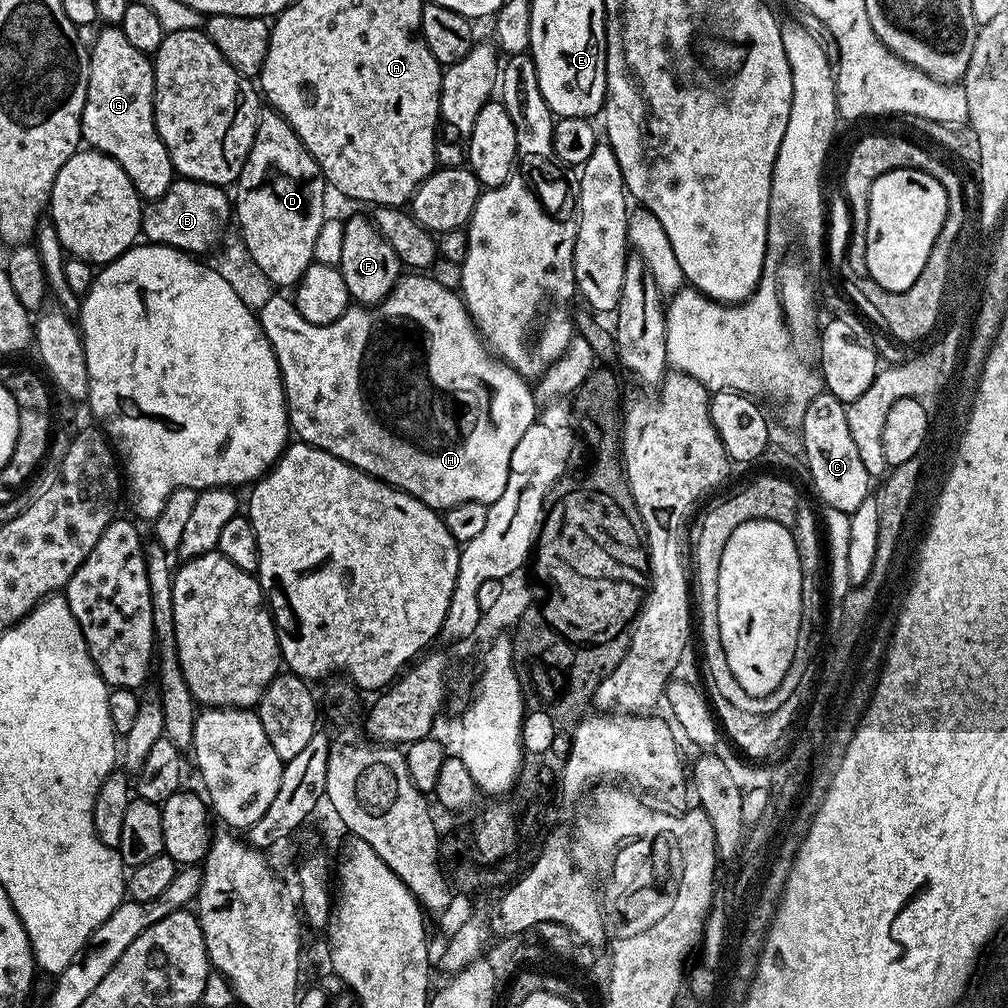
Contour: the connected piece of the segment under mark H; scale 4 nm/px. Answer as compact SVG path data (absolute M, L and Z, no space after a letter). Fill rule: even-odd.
M404 274L396 281L396 285L392 288L392 293L380 301L379 304L371 306L350 306L342 314L342 318L338 318L329 324L315 324L314 322L306 322L306 318L302 318L302 314L298 314L295 303L291 299L288 300L287 295L276 294L280 296L272 296L265 302L261 308L258 308L258 319L262 330L266 334L266 338L270 342L270 346L274 350L274 354L278 358L278 366L280 367L280 377L284 383L284 401L288 407L288 423L291 431L296 432L301 441L305 444L313 444L316 448L326 450L330 454L334 454L338 458L342 458L348 464L352 464L355 468L360 468L363 472L369 472L371 476L375 476L377 480L384 481L385 484L391 484L394 488L400 488L403 492L409 492L415 500L420 500L428 508L435 508L437 510L447 510L453 508L458 502L482 502L490 505L498 498L502 498L502 490L506 490L506 482L510 474L510 458L514 454L514 446L518 446L518 438L522 438L522 434L526 434L526 430L530 430L530 426L536 420L538 415L538 403L532 397L532 388L525 377L516 373L510 365L504 363L503 360L497 358L490 351L487 344L484 342L484 337L476 330L476 323L472 321L471 314L468 313L468 307L465 306L459 291L447 288L444 284L439 284L436 280L431 280L428 274Z

